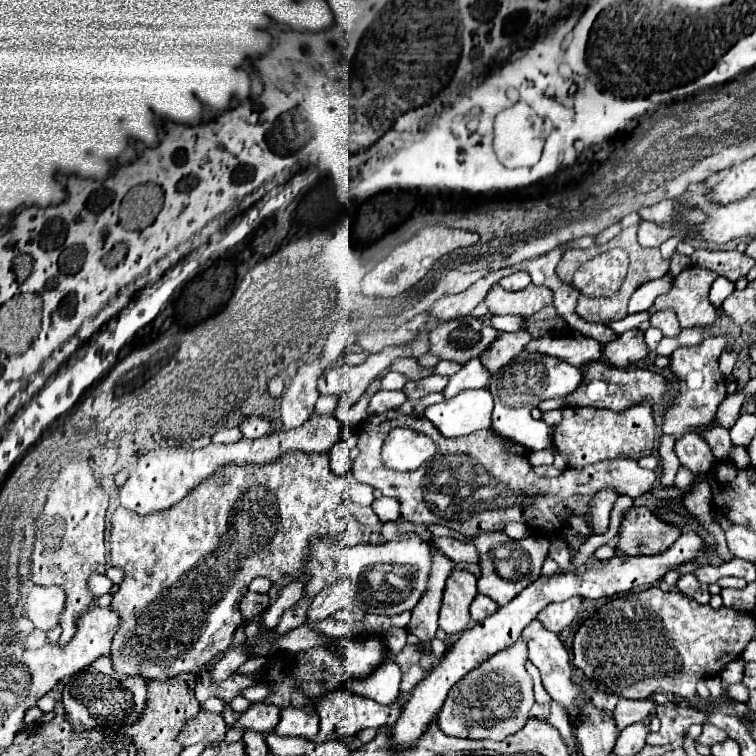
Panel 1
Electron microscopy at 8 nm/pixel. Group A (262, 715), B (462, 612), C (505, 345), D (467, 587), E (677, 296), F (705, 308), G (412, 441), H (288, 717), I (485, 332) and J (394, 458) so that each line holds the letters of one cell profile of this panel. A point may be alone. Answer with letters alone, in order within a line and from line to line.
A
B D
C
E F
G J
H
I

